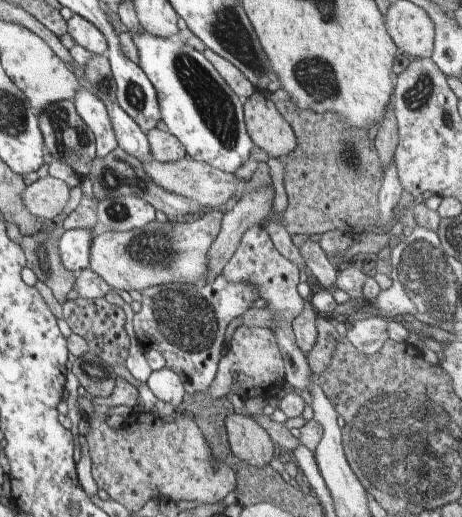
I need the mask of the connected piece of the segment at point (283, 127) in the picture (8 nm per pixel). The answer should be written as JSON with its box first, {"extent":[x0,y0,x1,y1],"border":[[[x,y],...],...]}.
{"extent":[243,90,298,158],"border":[[[258,90],[243,104],[248,134],[271,158],[283,158],[297,147],[298,133],[266,93]]]}

